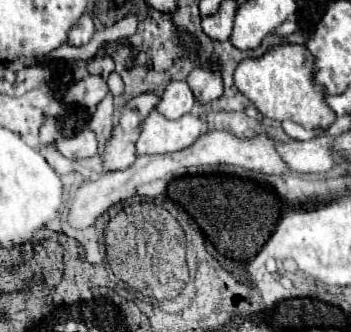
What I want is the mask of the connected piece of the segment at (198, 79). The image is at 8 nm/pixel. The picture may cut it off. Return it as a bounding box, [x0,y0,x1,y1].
[188,61,224,103]

